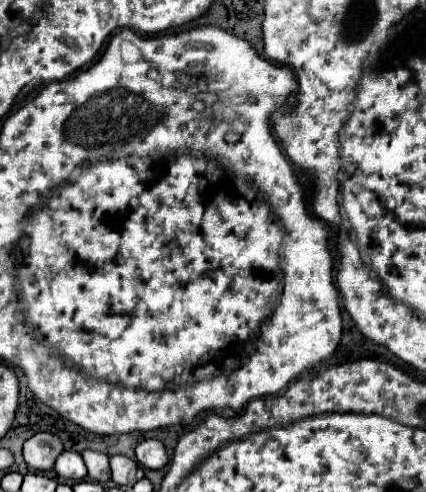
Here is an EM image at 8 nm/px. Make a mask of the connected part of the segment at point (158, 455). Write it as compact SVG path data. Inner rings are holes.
M147 439L147 441L141 441L135 449L135 455L137 455L137 461L147 467L147 469L163 469L167 463L169 463L169 455L167 455L167 449L161 441L157 439Z

